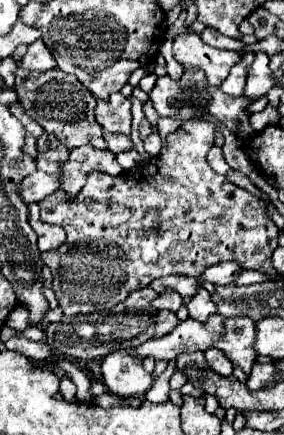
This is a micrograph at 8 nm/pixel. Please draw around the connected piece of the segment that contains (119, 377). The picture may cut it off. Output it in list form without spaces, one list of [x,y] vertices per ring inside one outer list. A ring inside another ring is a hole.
[[[128,350],[110,352],[104,358],[102,377],[106,390],[120,397],[142,396],[152,384],[152,376],[142,368],[142,360]]]

